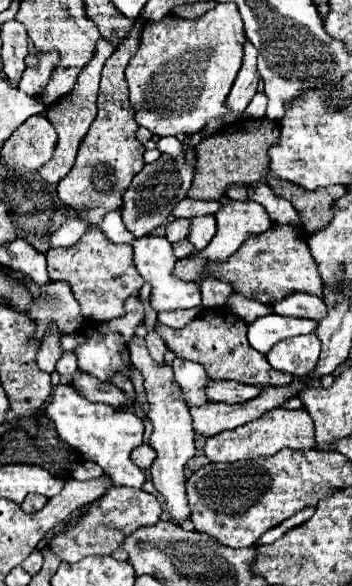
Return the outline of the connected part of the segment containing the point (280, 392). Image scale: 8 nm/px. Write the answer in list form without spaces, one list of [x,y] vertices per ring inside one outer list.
[[[290,383],[284,387],[268,387],[262,391],[256,399],[250,399],[246,403],[228,405],[228,403],[206,403],[202,407],[194,407],[192,419],[194,419],[194,431],[210,437],[218,435],[226,429],[236,429],[244,423],[250,423],[264,415],[266,411],[280,407],[286,399],[294,397],[304,383]]]

